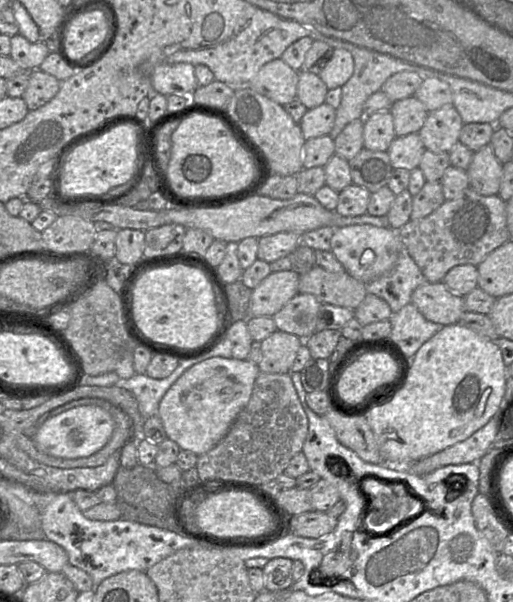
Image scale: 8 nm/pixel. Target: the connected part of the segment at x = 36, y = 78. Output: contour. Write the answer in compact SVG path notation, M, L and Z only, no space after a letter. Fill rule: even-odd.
M40 69L30 72L27 90L23 95L29 111L39 109L50 102L59 92L61 81Z

